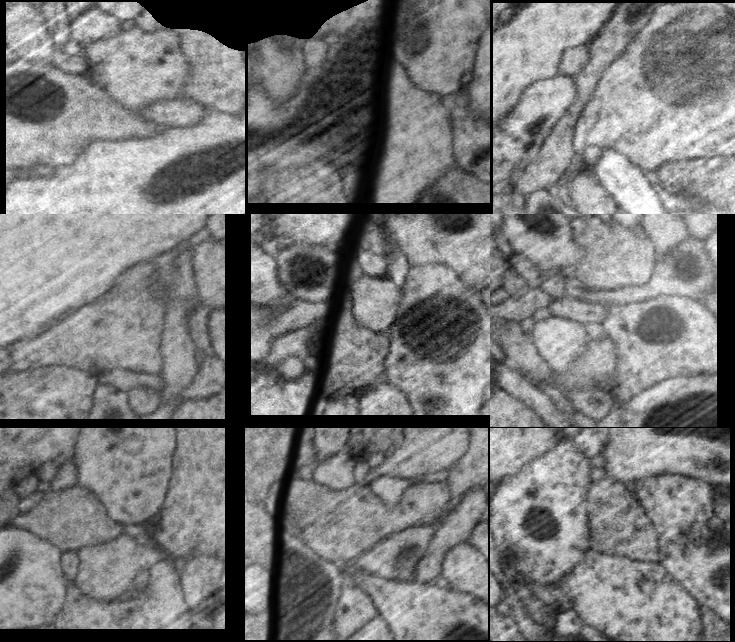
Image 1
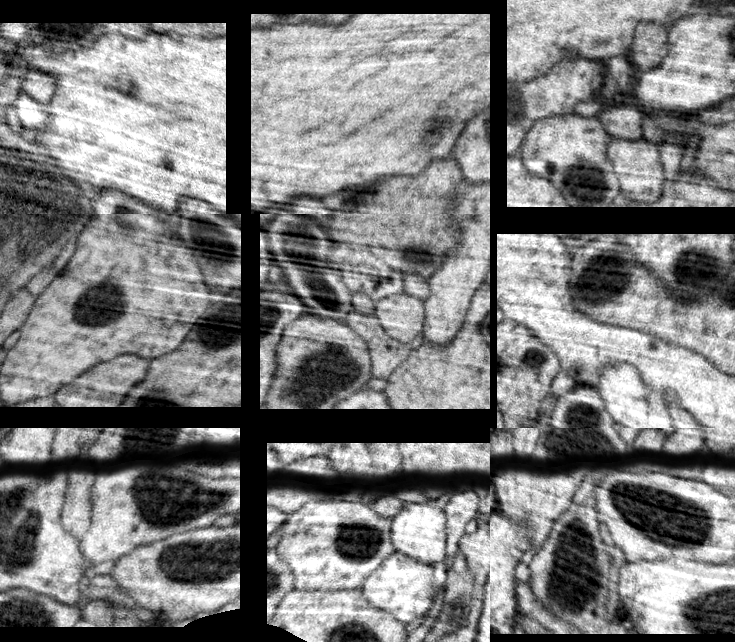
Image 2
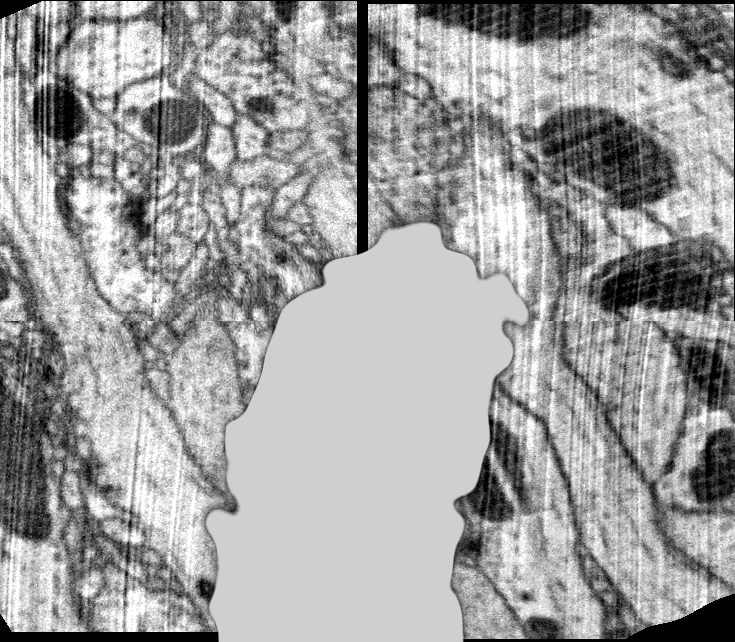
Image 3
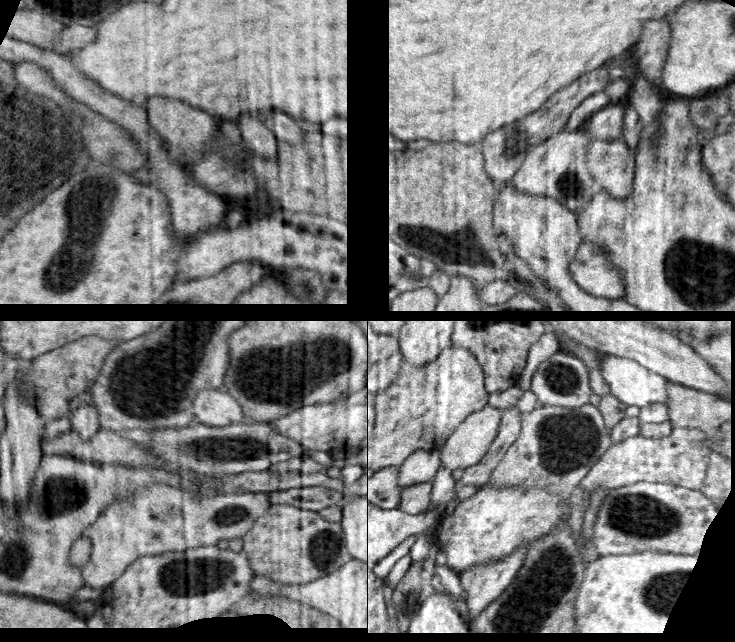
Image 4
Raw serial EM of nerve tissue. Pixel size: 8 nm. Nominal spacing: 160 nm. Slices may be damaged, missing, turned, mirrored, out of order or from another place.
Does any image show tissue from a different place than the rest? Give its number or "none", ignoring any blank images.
3

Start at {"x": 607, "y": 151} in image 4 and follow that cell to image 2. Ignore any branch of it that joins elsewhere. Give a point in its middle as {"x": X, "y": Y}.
{"x": 638, "y": 166}

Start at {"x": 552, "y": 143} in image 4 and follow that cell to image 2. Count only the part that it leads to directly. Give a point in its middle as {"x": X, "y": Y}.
{"x": 572, "y": 152}

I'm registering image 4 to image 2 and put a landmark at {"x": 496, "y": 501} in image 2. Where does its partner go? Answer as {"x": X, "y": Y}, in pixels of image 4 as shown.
{"x": 466, "y": 542}

